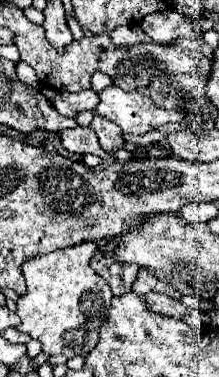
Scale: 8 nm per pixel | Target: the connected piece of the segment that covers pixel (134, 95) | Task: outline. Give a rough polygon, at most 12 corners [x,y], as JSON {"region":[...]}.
{"region":[[111,85],[97,113],[123,133],[145,135],[179,123],[179,113],[153,105],[141,91]]}

